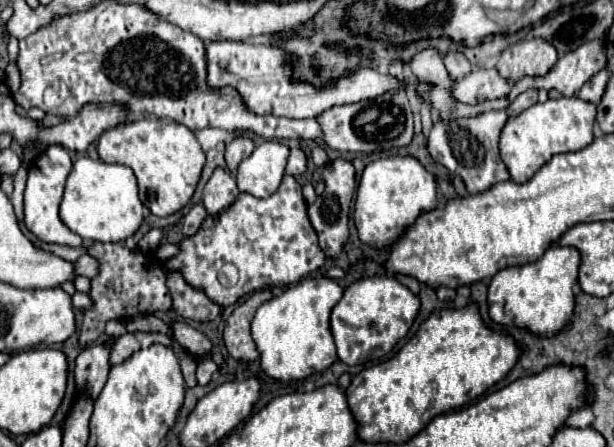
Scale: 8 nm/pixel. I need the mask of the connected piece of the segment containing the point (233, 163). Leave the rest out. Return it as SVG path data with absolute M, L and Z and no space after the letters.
M235 137L231 143L227 143L225 147L225 161L231 173L235 173L235 169L239 167L239 163L251 155L253 151L253 141L249 137Z

